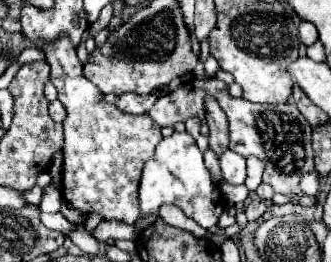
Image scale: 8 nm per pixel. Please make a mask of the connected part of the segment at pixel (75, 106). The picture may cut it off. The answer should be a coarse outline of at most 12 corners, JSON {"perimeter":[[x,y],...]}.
{"perimeter":[[63,37],[43,49],[67,109],[63,199],[133,225],[163,139],[105,103]]}

